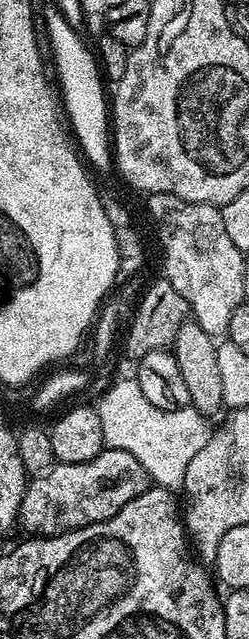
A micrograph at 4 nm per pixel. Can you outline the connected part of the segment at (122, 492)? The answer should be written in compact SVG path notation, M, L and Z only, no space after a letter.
M106 448L98 456L94 456L94 460L86 460L82 464L57 462L45 474L37 474L29 481L26 492L22 496L19 525L25 526L29 535L49 538L67 530L77 530L83 526L98 524L102 520L110 520L110 516L114 516L126 504L130 504L134 496L149 489L149 486L148 473L130 452Z

